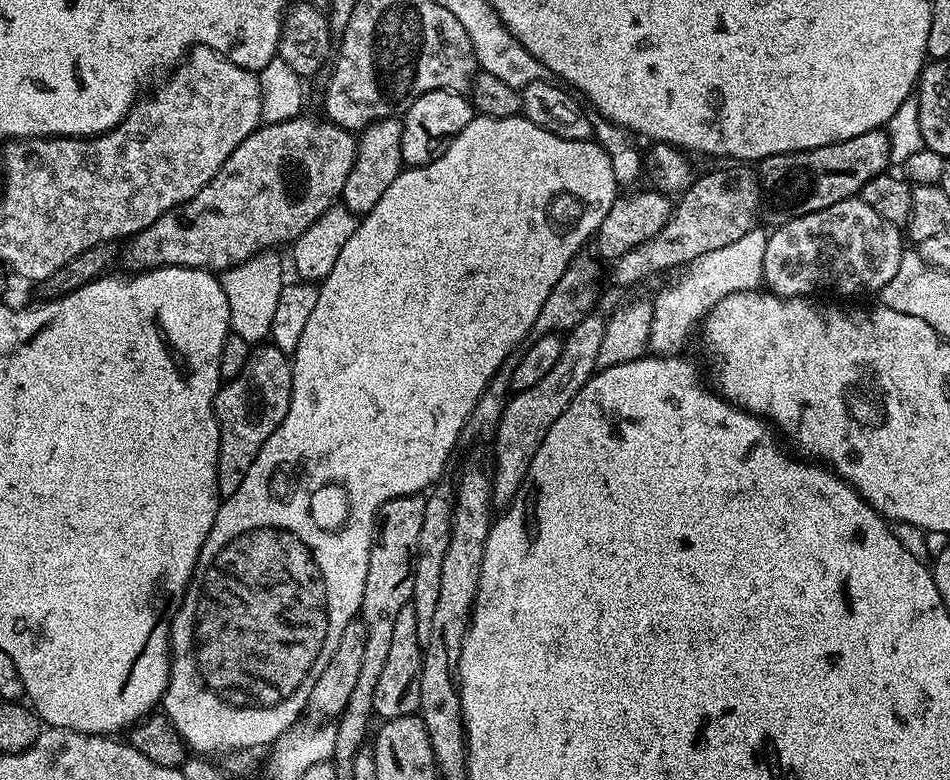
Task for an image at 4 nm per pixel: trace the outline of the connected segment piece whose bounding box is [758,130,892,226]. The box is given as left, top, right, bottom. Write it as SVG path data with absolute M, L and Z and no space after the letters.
M884 130L858 134L858 138L846 138L840 142L811 148L805 152L783 152L781 156L766 156L758 164L760 187L766 193L766 216L779 226L794 218L802 218L802 214L814 214L814 210L826 210L826 206L834 206L834 202L851 200L870 182L870 178L883 176L889 171L888 164L892 160L888 133Z

